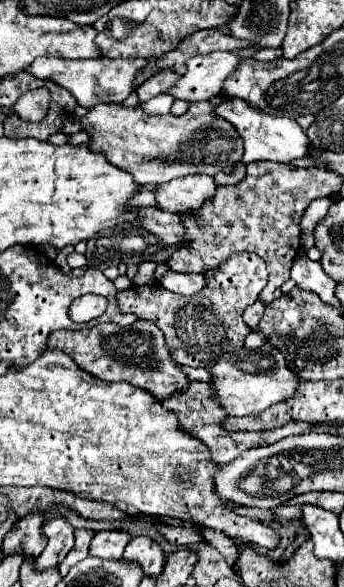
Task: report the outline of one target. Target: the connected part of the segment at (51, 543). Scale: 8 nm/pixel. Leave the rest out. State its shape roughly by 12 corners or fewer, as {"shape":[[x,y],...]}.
{"shape":[[64,517],[46,519],[46,549],[36,571],[56,567],[74,545],[74,527]]}

